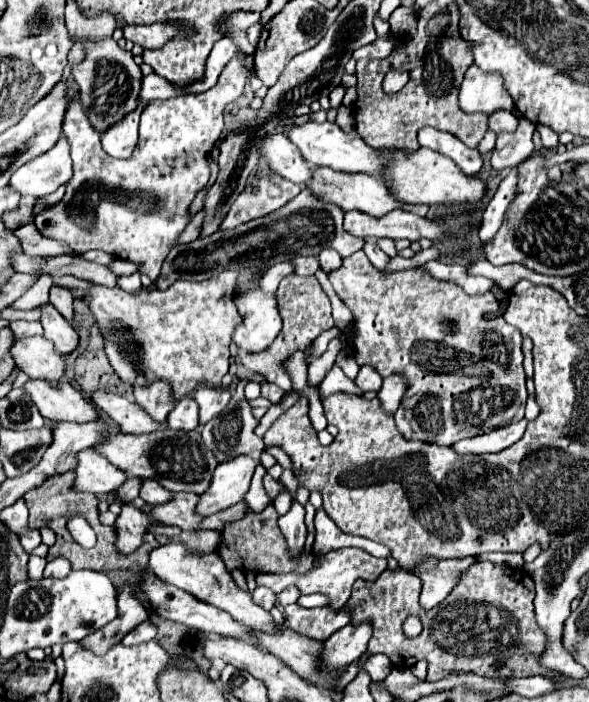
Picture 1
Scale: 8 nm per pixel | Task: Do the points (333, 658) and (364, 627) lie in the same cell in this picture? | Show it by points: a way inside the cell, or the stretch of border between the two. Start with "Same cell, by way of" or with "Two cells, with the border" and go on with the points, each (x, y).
Same cell, by way of (346, 651)

